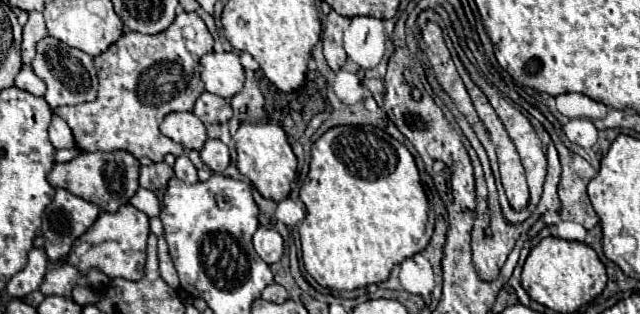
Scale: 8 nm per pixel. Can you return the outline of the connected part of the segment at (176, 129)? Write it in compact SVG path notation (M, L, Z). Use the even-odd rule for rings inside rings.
M170 113L160 123L160 131L184 149L200 151L206 141L206 127L194 113Z

